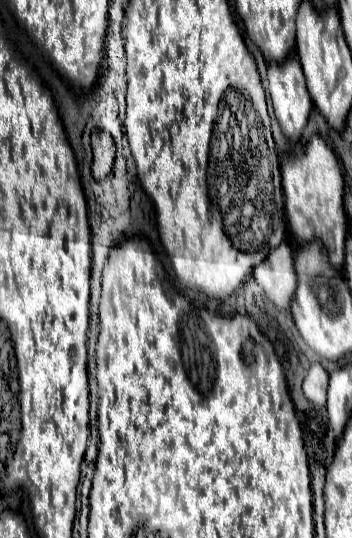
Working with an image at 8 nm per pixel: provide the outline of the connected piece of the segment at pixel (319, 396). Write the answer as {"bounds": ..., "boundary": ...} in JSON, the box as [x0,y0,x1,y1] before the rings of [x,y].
{"bounds":[303,362,329,406],"boundary":[[[313,362],[307,376],[305,376],[305,382],[303,382],[303,392],[305,396],[317,404],[317,406],[325,406],[327,402],[327,388],[329,388],[329,374],[327,370],[319,364],[319,362]]]}

